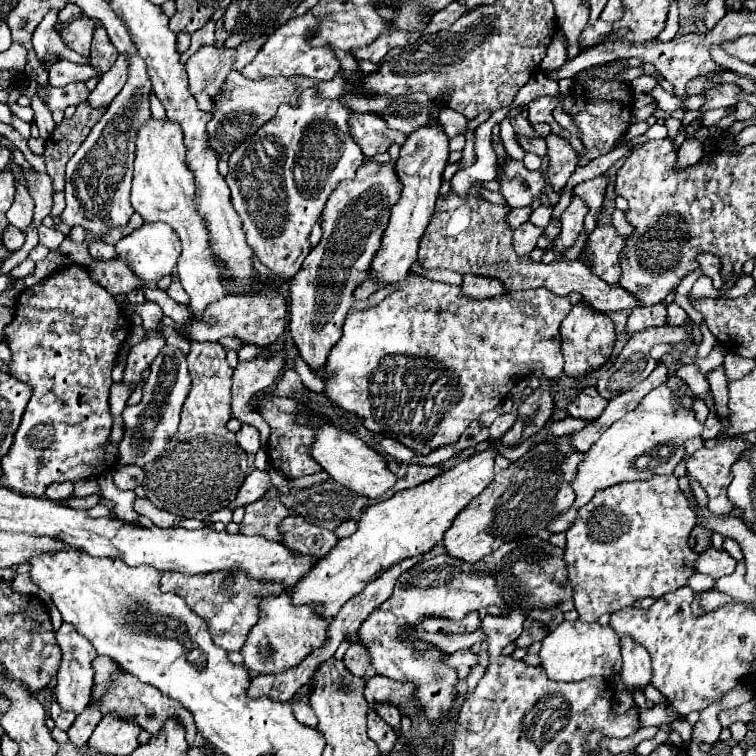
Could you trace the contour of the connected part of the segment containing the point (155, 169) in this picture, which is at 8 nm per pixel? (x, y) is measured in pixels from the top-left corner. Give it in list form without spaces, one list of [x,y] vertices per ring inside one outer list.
[[[149,120],[145,128],[139,130],[135,154],[137,158],[131,188],[131,204],[145,222],[165,222],[179,234],[179,240],[183,244],[183,252],[177,262],[179,282],[183,284],[183,290],[191,298],[189,300],[191,312],[203,314],[205,306],[211,304],[211,300],[219,300],[227,292],[221,284],[223,280],[217,260],[213,258],[213,252],[209,248],[207,226],[193,206],[195,182],[191,170],[185,164],[185,144],[181,126],[169,120]]]

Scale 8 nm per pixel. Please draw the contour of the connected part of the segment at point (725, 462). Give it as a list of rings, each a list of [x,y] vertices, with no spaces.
[[[727,440],[718,444],[715,448],[699,448],[695,454],[691,454],[687,462],[687,472],[703,486],[703,490],[709,496],[709,510],[713,514],[729,514],[733,506],[729,506],[727,500],[727,486],[731,484],[731,464],[741,457],[743,450],[751,448],[751,444],[745,440]]]

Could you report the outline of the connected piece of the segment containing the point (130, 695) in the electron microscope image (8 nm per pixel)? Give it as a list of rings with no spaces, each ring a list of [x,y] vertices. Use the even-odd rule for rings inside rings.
[[[113,674],[113,684],[111,684],[109,692],[103,696],[103,704],[101,706],[103,706],[103,714],[117,712],[117,714],[121,714],[125,718],[137,720],[153,736],[157,736],[161,732],[161,728],[167,722],[167,718],[175,718],[175,720],[179,720],[183,724],[183,728],[187,732],[187,742],[189,742],[191,748],[193,746],[203,746],[203,742],[205,742],[205,738],[197,730],[193,714],[189,714],[189,710],[185,710],[179,702],[173,702],[171,698],[165,698],[165,694],[161,694],[155,686],[149,686],[149,684],[141,682],[139,678],[133,678],[131,674],[123,674],[123,676]]]

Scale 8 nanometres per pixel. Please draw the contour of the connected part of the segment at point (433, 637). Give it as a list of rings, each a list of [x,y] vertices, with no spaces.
[[[477,628],[475,632],[465,632],[465,634],[429,634],[425,630],[419,630],[419,636],[435,646],[441,646],[441,650],[453,654],[457,650],[471,648],[477,642],[485,642],[485,630]]]

